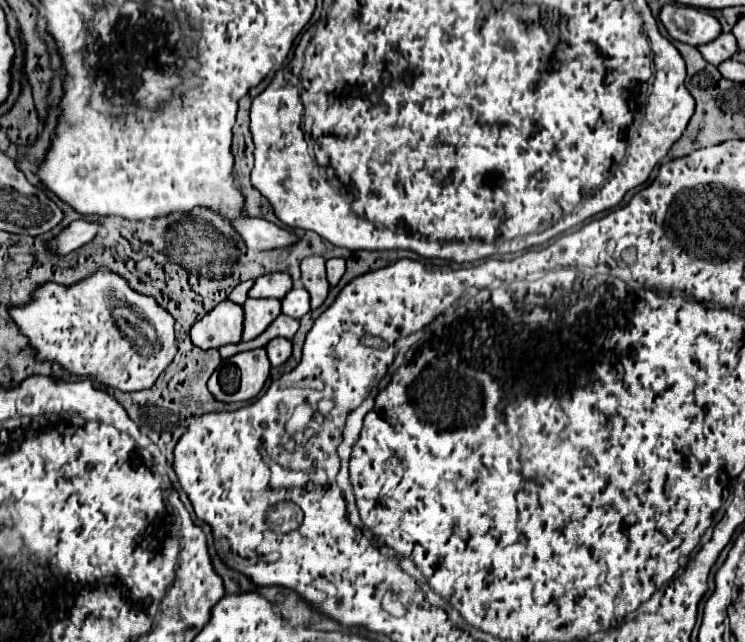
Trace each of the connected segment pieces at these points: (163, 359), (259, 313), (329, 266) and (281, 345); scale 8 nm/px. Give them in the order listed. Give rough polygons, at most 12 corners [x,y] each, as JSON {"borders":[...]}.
{"borders":[[[108,267],[8,307],[36,361],[124,393],[178,353],[174,317]],[[246,299],[244,341],[278,315],[278,299]],[[328,259],[328,283],[334,287],[344,275],[344,259]],[[276,337],[266,345],[272,367],[286,363],[292,341]]]}

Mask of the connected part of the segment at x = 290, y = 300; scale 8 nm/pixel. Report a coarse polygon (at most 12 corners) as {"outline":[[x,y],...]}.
{"outline":[[304,287],[282,299],[282,313],[300,319],[310,311]]}

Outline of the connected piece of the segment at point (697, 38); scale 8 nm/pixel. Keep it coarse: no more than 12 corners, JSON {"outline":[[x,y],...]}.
{"outline":[[664,5],[672,39],[694,47],[722,33],[716,17],[686,5]]}

